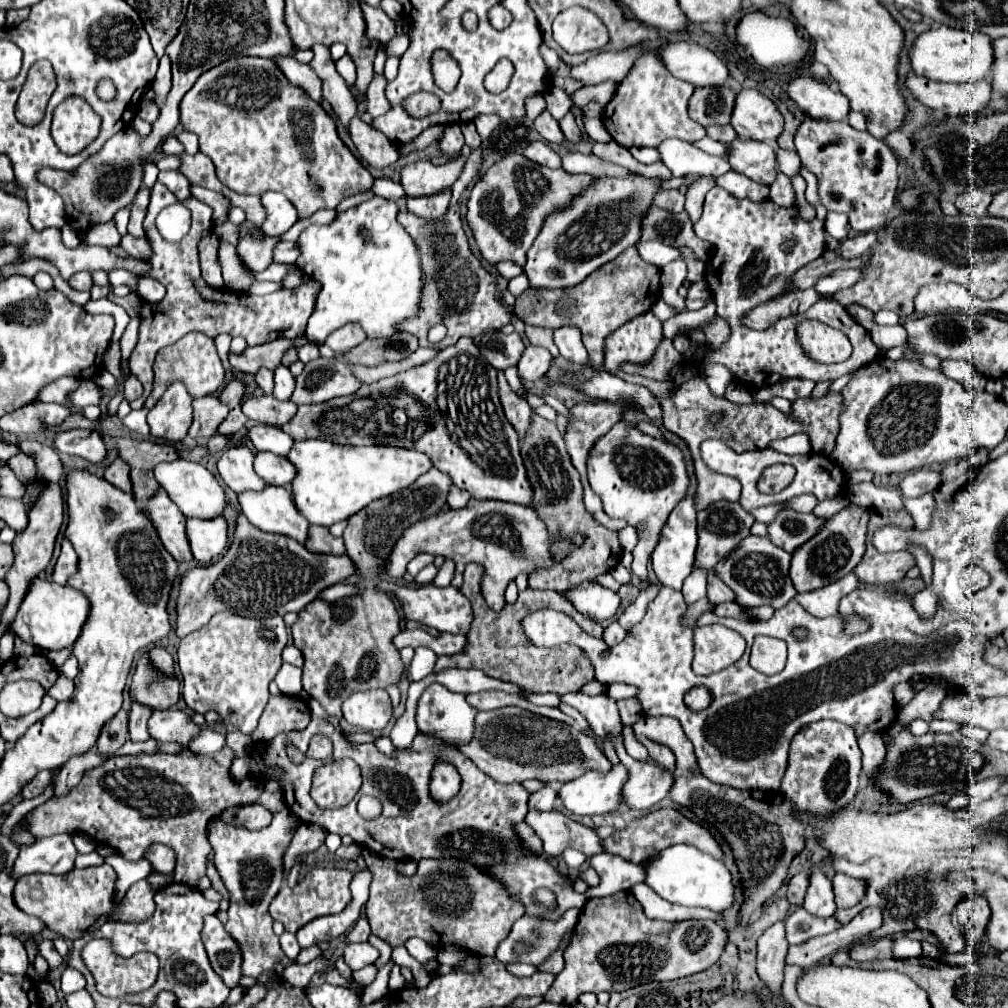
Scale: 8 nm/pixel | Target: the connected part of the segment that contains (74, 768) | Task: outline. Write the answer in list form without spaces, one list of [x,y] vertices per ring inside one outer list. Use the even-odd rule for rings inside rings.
[[[96,747],[90,753],[82,753],[82,757],[70,757],[70,761],[66,761],[66,765],[62,767],[62,771],[56,777],[56,795],[62,795],[62,793],[70,791],[72,787],[76,787],[84,775],[84,771],[96,769],[106,759],[110,759],[110,757],[98,757]]]

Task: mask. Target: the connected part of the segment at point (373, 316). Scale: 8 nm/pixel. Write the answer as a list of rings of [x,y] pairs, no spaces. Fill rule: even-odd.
[[[372,197],[348,211],[338,213],[332,223],[310,225],[300,233],[296,241],[300,249],[296,267],[302,273],[306,273],[310,279],[320,281],[322,285],[314,313],[310,315],[310,321],[306,327],[306,337],[312,343],[324,343],[332,331],[352,321],[358,321],[364,327],[368,337],[390,337],[394,333],[396,323],[416,315],[420,289],[422,289],[420,259],[416,253],[416,245],[412,243],[404,227],[396,221],[396,215],[398,215],[398,205],[394,201]]]

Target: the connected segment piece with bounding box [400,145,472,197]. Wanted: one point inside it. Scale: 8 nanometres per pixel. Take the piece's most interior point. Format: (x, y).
(421, 178)

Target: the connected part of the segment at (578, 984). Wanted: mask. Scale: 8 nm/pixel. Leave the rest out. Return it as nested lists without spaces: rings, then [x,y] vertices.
[[[628,891],[588,899],[580,911],[572,945],[564,951],[566,967],[556,975],[544,1001],[574,1003],[584,991],[626,991],[646,981],[672,981],[712,967],[728,941],[728,929],[714,921],[658,921],[648,919]]]

